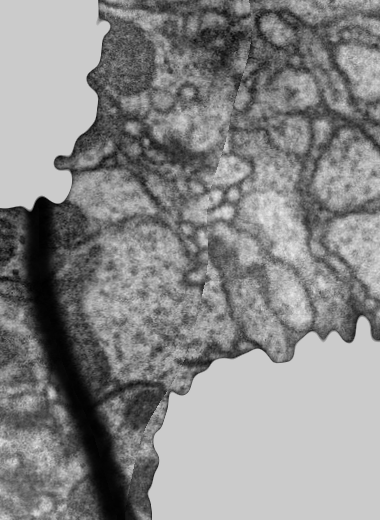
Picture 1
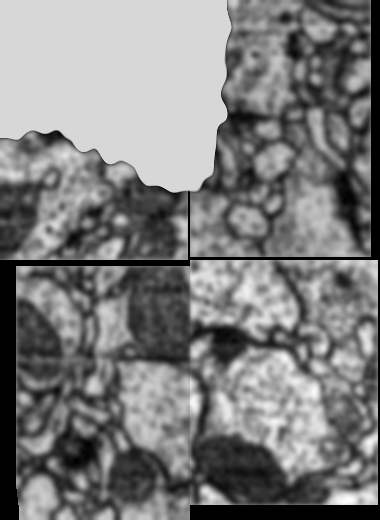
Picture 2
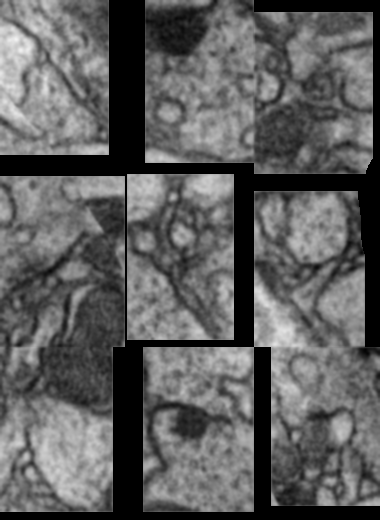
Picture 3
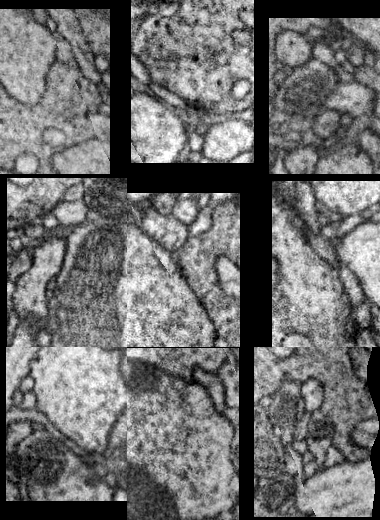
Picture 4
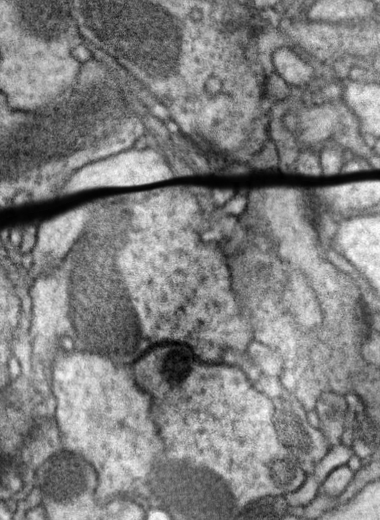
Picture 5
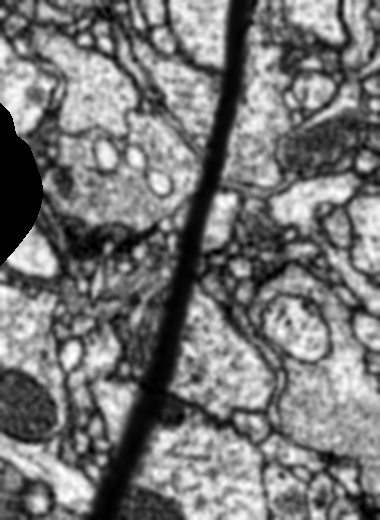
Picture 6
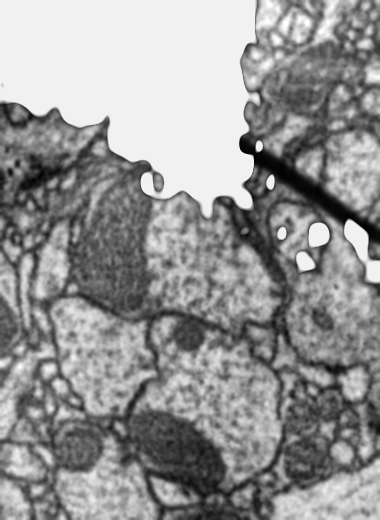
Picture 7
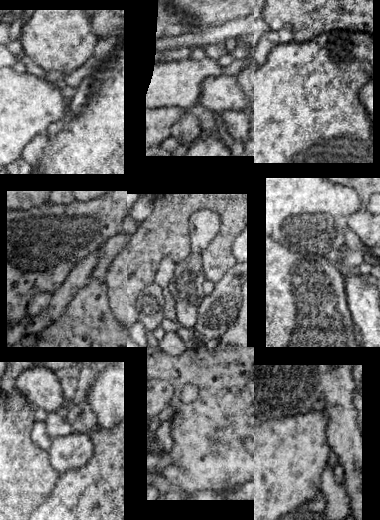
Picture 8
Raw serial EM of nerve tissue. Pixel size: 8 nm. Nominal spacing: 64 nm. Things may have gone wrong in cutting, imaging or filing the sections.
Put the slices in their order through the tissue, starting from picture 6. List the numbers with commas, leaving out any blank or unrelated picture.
6, 7, 3, 4, 8, 2, 5, 1

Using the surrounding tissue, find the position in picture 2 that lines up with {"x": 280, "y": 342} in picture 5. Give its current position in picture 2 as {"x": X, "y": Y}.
{"x": 326, "y": 322}

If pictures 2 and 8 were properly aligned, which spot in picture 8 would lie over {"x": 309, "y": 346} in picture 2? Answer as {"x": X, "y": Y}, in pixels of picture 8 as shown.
{"x": 258, "y": 43}

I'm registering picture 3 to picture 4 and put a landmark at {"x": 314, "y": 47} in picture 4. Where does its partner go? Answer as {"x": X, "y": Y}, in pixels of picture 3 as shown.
{"x": 283, "y": 84}

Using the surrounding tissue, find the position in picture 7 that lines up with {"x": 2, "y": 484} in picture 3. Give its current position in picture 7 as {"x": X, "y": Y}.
{"x": 29, "y": 397}

